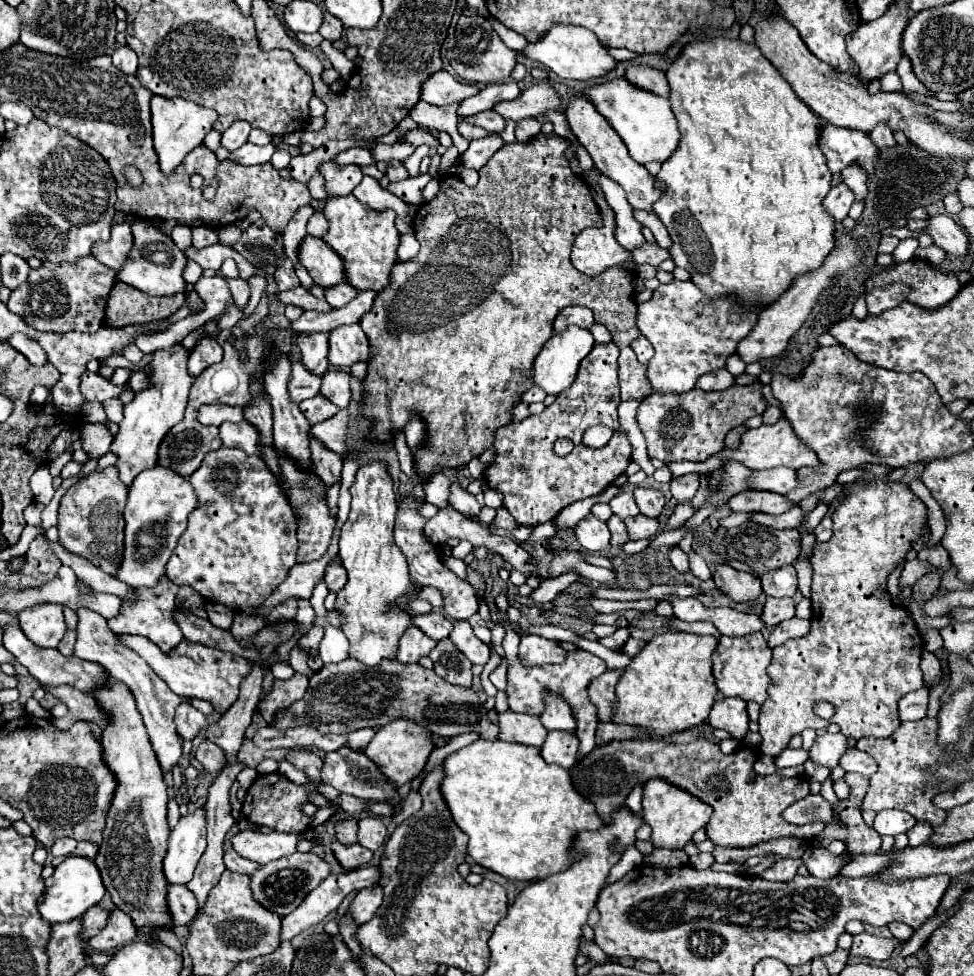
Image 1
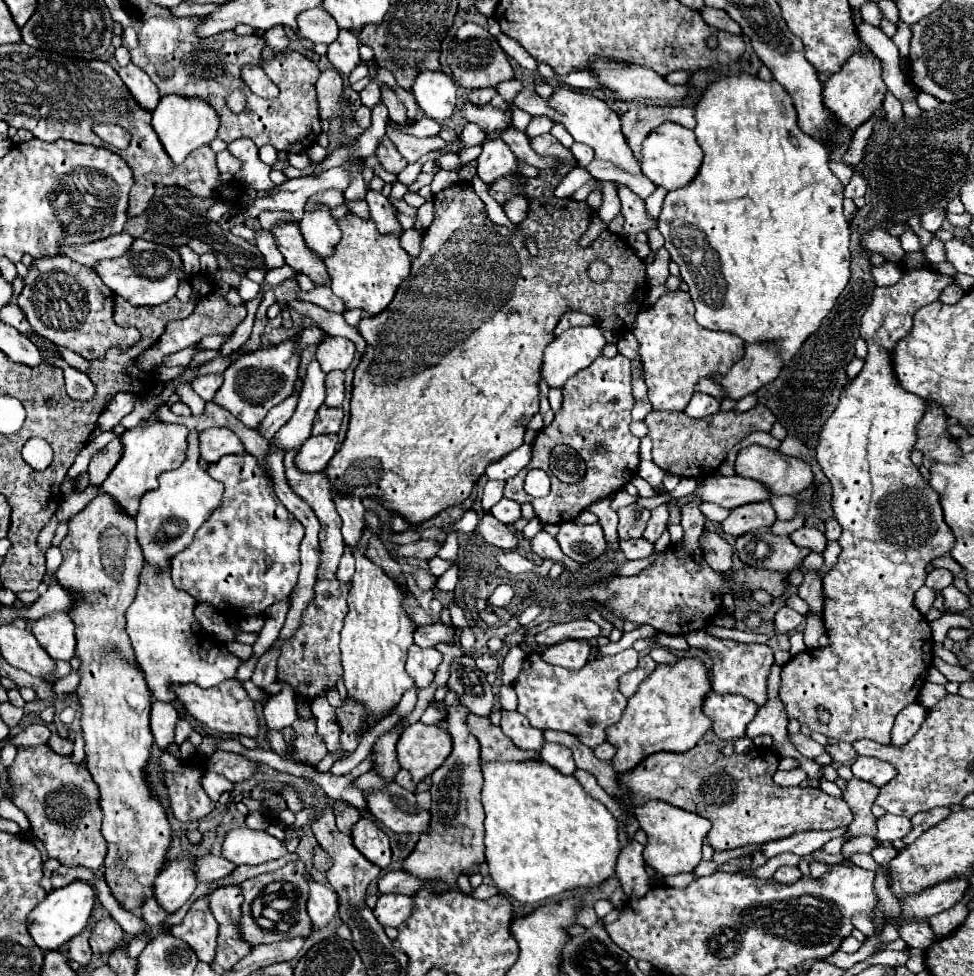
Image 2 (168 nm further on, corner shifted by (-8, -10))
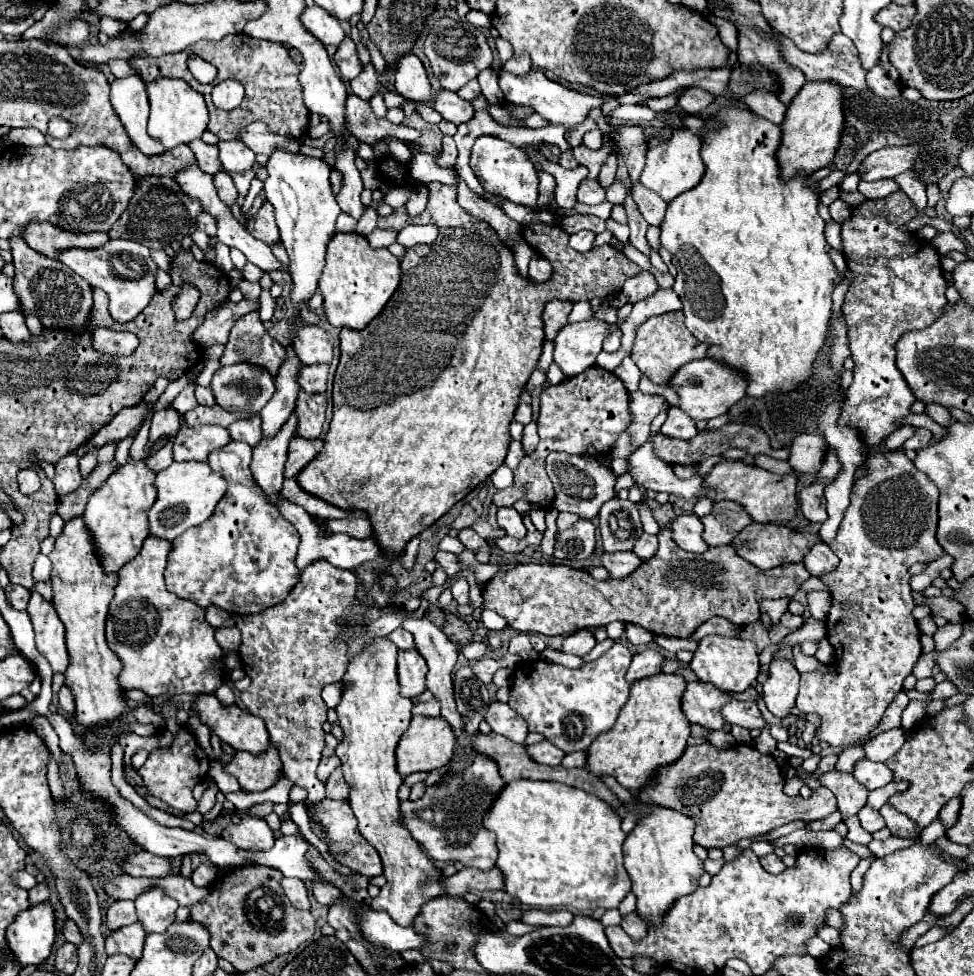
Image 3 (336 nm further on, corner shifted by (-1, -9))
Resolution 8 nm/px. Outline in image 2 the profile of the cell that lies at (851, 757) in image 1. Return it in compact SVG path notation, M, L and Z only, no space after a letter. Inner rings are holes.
M857 756L853 766L853 776L865 780L865 782L871 782L875 786L885 786L887 782L893 780L893 776L897 774L897 770L889 764L889 762L883 762L883 760L877 760L877 758L869 758L869 756Z

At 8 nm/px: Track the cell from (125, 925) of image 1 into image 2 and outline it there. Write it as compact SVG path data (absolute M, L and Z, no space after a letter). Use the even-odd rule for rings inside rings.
M111 916L101 918L91 930L91 950L95 954L109 954L117 946L125 944L123 936L123 928Z

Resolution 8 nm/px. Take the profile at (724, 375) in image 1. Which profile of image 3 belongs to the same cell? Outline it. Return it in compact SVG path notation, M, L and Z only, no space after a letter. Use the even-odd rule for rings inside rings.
M674 405L670 407L668 419L662 425L662 433L670 437L680 437L680 439L692 439L692 435L696 435L698 429L696 429L696 421L688 417L688 413L684 413L680 407Z

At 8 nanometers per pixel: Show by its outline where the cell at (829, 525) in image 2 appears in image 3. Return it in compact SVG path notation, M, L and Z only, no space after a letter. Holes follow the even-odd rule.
M812 483L800 491L800 511L812 523L824 523L828 519L826 513L826 499L824 499L824 485Z

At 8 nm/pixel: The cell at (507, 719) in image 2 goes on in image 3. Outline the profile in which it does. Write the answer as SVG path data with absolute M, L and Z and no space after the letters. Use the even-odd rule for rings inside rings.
M492 703L488 713L486 713L486 721L492 727L494 733L508 737L514 743L524 743L526 735L528 735L528 727L524 723L524 719L520 719L520 715L516 715L508 703Z

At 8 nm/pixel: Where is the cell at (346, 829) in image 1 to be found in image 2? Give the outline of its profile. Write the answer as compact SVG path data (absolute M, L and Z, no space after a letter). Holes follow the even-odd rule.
M337 802L333 810L335 810L335 816L337 816L339 830L345 832L345 834L351 834L351 826L359 820L361 812L357 808L353 808L351 804L347 804L347 802Z

